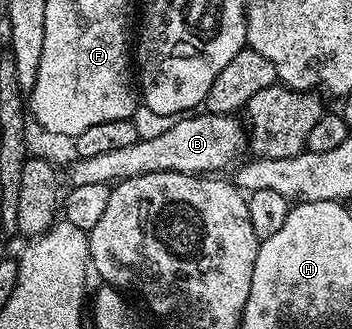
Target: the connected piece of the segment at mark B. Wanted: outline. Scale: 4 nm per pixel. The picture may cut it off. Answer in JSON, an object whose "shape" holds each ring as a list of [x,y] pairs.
{"shape":[[[184,114],[176,119],[170,130],[162,130],[158,138],[136,140],[134,146],[97,154],[94,158],[77,159],[72,168],[71,187],[91,186],[92,183],[115,185],[151,172],[191,172],[193,174],[216,174],[240,151],[246,148],[246,128],[232,114]]]}

